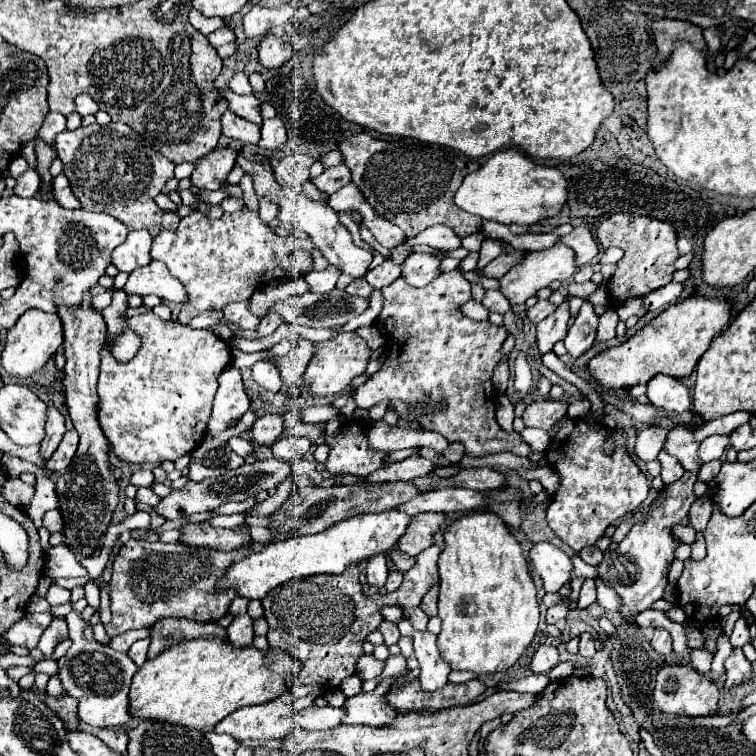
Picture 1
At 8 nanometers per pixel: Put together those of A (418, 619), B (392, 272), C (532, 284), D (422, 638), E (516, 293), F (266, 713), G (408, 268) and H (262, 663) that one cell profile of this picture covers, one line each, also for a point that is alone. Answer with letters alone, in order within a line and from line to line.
A
B
C E
D
F
G
H

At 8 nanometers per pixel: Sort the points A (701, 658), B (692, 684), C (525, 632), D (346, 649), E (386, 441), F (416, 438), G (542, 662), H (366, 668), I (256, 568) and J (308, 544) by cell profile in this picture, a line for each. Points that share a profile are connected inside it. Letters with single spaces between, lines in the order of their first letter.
A
B
C
D
E F
G
H
I J

